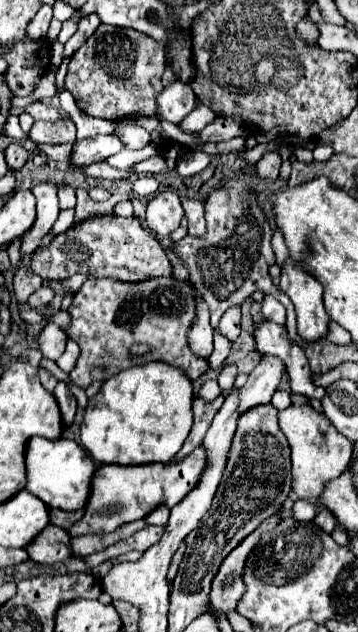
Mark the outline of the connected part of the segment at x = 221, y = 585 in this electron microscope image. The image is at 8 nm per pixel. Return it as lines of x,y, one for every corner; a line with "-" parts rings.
271,516
267,518
267,522
263,522
263,526
259,526
259,530
255,530
253,534
249,534
249,538
245,538
221,564
215,580
213,580
213,588
211,588
211,610
221,610
221,612
229,612
237,608
239,598
245,592
245,584
243,584
243,568
245,568
245,558
251,552
251,548
259,542
259,536
267,530
273,530
279,524
279,518

